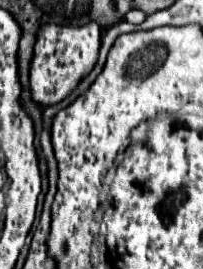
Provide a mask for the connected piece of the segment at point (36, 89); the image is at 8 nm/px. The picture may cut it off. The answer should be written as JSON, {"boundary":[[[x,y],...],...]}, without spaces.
{"boundary":[[[97,23],[69,27],[69,25],[45,25],[39,29],[33,65],[31,65],[31,95],[41,105],[55,105],[63,101],[77,85],[83,81],[85,75],[97,63],[101,47],[101,27]]]}

